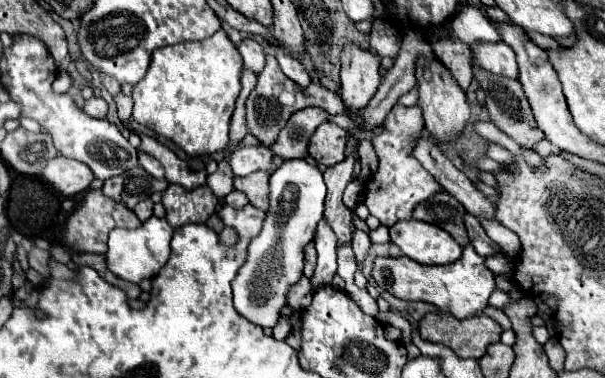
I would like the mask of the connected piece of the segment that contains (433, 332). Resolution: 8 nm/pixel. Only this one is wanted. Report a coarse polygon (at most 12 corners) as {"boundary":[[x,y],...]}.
{"boundary":[[427,314],[423,340],[479,360],[503,328],[487,316]]}

